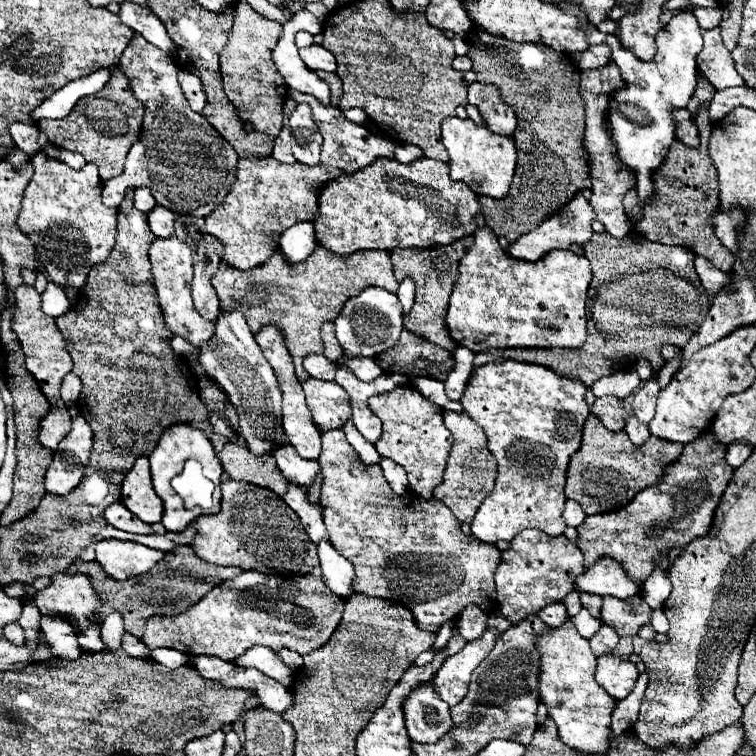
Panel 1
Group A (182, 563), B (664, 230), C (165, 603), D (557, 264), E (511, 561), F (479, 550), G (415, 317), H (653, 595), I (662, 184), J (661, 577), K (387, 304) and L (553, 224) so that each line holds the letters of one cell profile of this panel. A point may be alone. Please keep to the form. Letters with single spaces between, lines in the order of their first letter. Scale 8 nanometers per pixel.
A C
B I
D
E
F
G
H J
K
L

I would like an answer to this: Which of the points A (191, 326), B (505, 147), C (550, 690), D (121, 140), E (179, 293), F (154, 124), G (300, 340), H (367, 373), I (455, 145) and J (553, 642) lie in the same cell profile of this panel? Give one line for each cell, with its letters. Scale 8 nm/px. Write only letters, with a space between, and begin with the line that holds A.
A E
B I
C J
D
F
G
H

